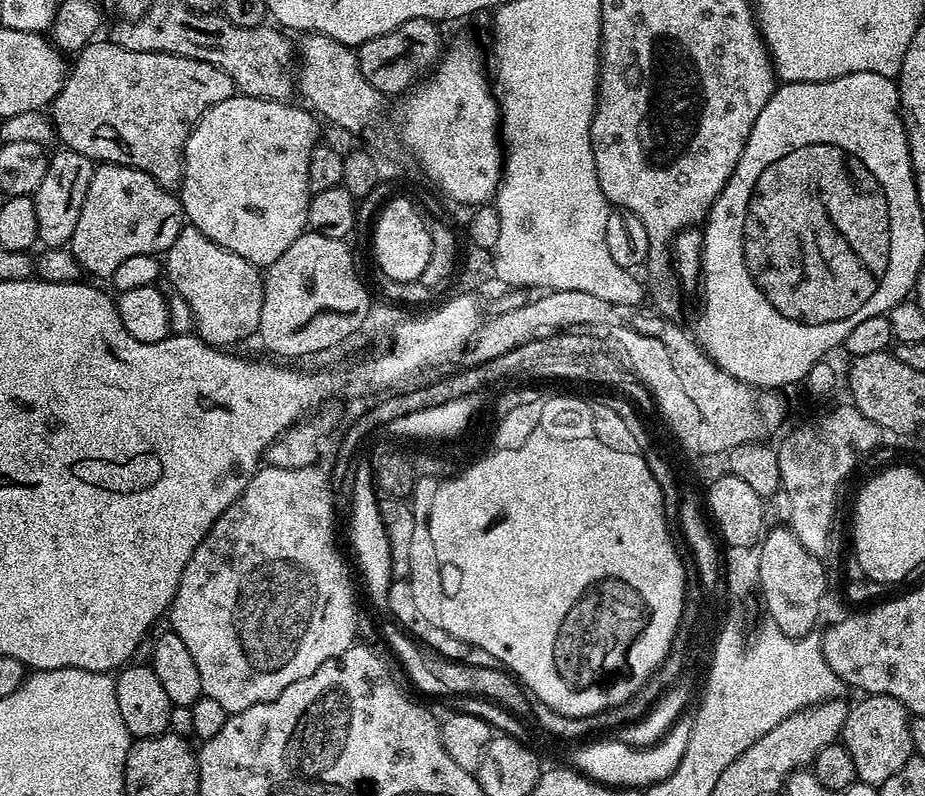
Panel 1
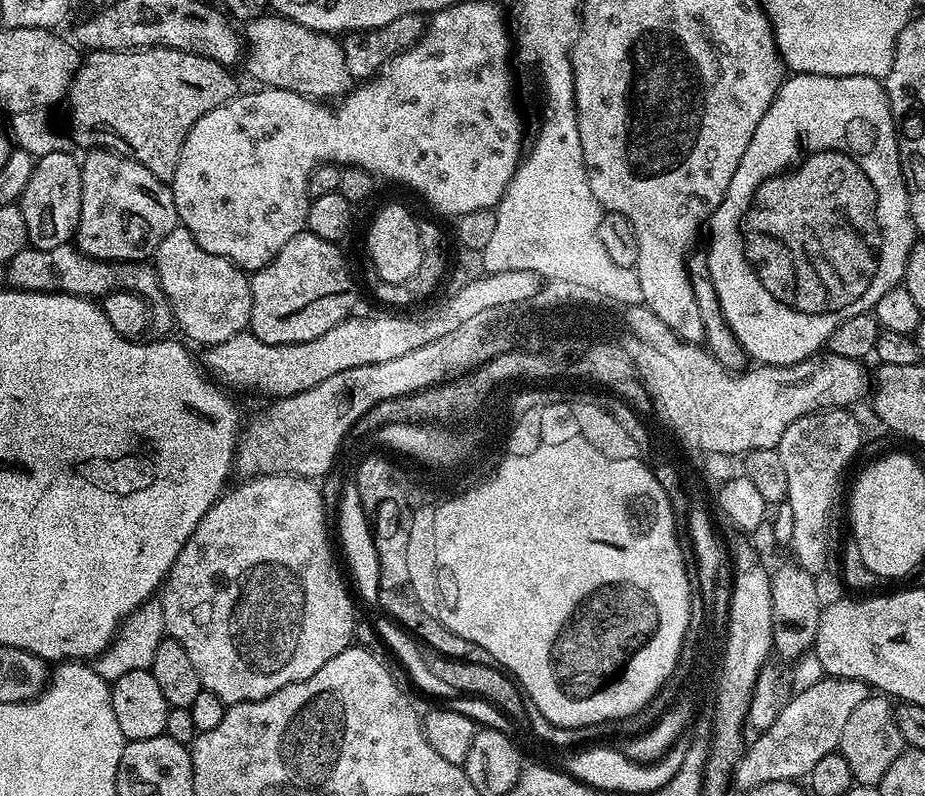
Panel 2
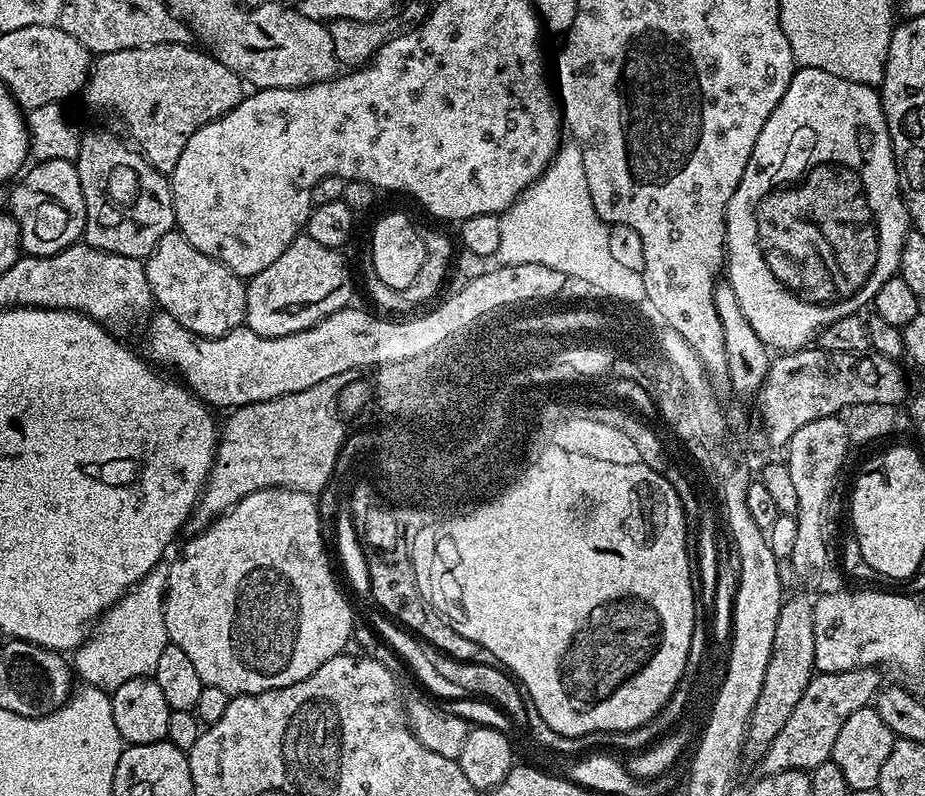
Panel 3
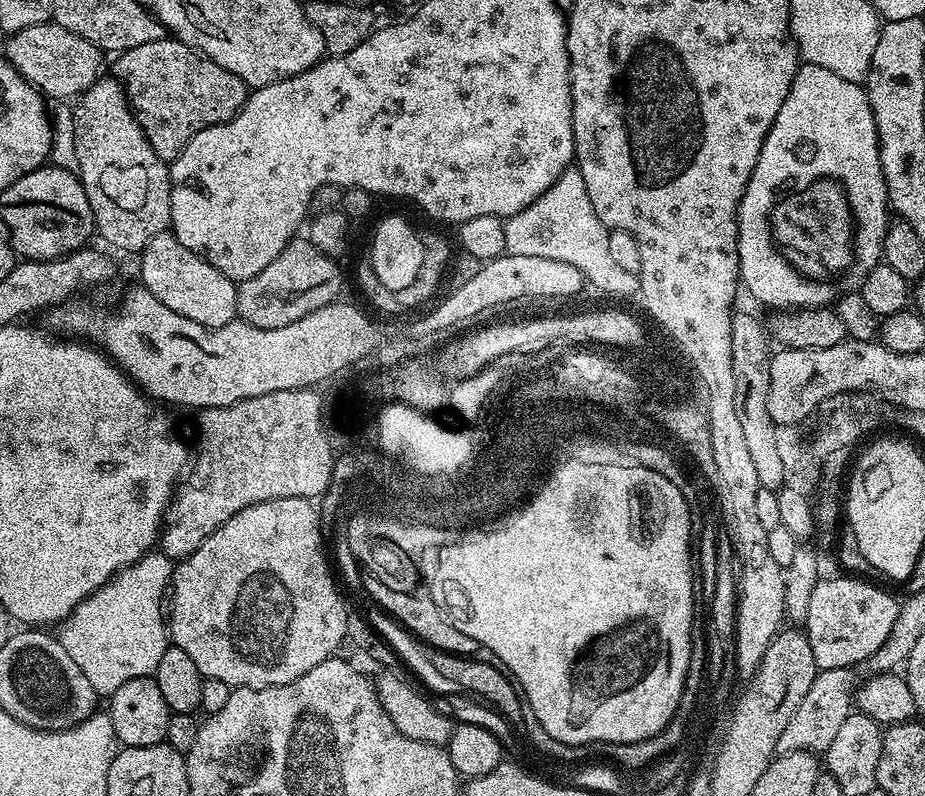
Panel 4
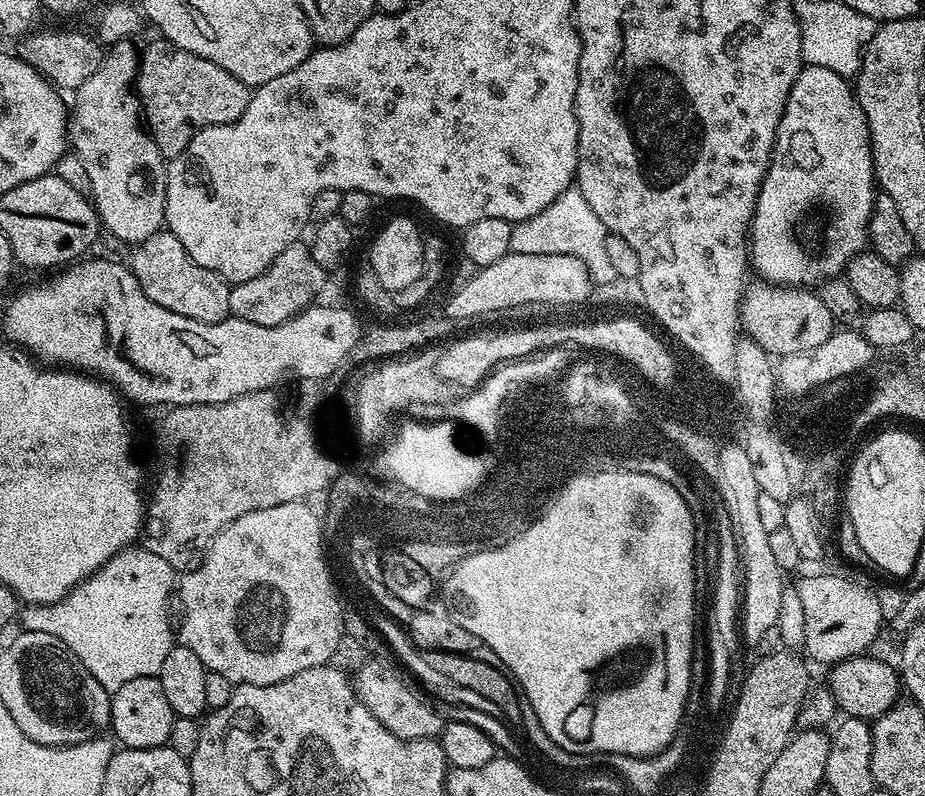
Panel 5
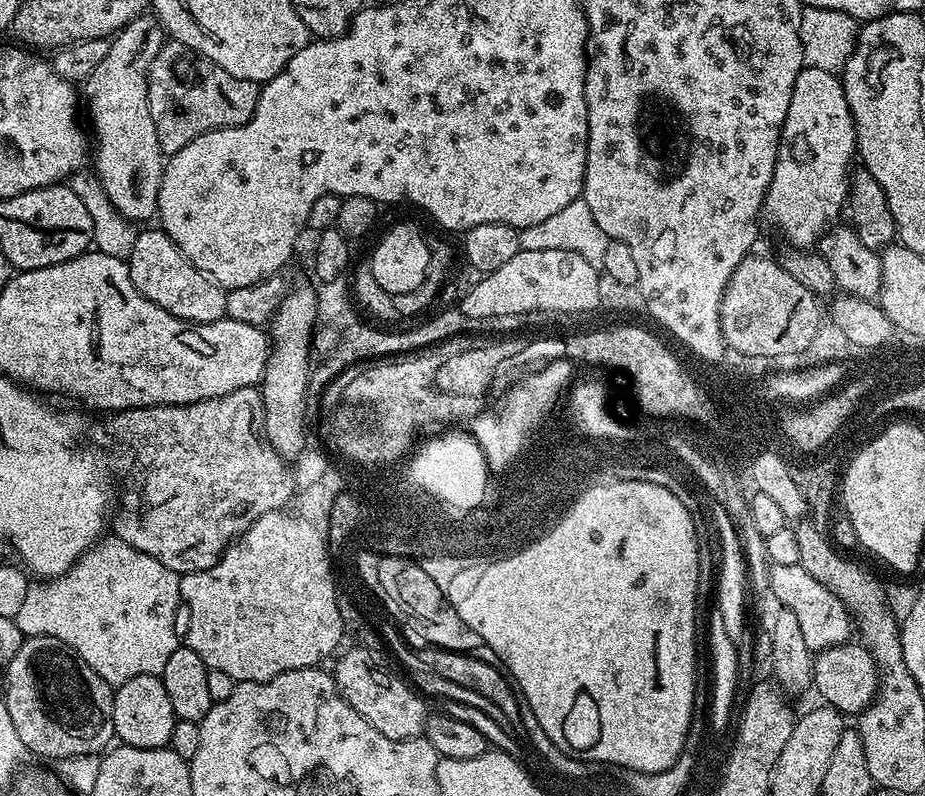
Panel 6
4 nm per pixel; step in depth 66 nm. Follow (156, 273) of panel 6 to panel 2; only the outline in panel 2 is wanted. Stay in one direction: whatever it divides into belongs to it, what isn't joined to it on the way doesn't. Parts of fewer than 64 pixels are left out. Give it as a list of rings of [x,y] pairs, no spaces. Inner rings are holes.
[[[177,226],[166,234],[154,257],[158,282],[176,315],[176,328],[189,336],[193,345],[221,344],[245,331],[252,313],[252,281],[249,273],[194,242],[194,233]]]

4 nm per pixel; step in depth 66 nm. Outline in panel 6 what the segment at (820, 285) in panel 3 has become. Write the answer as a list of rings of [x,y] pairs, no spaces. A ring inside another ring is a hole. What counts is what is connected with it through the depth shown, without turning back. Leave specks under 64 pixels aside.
[[[805,67],[798,74],[798,78],[794,82],[794,94],[790,98],[790,110],[786,110],[786,122],[784,129],[780,135],[780,149],[776,155],[776,165],[774,166],[774,174],[770,178],[770,186],[768,193],[764,195],[764,207],[762,209],[763,215],[769,216],[774,223],[780,227],[780,232],[789,240],[791,247],[796,250],[808,250],[819,241],[820,237],[825,232],[829,231],[837,223],[836,220],[841,219],[842,213],[845,211],[848,203],[848,185],[850,183],[850,173],[853,171],[854,163],[852,164],[852,156],[857,155],[856,151],[856,127],[852,121],[850,114],[850,106],[846,102],[846,94],[844,93],[844,85],[841,77],[835,72],[827,72],[826,70],[818,70],[817,68]]]

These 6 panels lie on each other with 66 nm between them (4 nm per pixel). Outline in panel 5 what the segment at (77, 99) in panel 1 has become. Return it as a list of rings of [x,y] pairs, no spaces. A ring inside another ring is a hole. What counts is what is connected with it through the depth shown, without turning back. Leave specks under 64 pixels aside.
[[[163,38],[157,39],[157,41],[157,44],[150,45],[145,52],[143,49],[140,56],[140,66],[136,73],[136,94],[140,98],[142,119],[148,129],[148,135],[158,146],[160,153],[166,158],[171,158],[182,154],[182,150],[186,150],[186,146],[190,146],[192,137],[201,128],[232,124],[238,118],[242,118],[252,97],[252,92],[249,85],[234,78],[234,74],[222,70],[222,66],[218,66],[198,54],[179,51]]]

